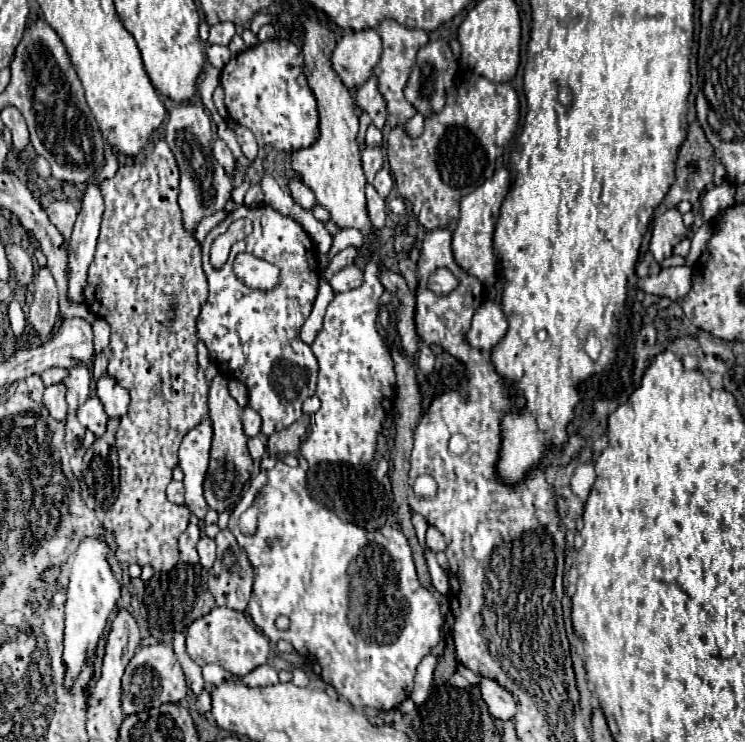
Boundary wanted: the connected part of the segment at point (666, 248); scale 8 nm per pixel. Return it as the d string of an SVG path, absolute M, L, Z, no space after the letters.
M669 209L655 219L655 229L651 235L651 253L661 263L663 259L673 255L673 247L687 237L687 229L683 225L681 213L677 209Z

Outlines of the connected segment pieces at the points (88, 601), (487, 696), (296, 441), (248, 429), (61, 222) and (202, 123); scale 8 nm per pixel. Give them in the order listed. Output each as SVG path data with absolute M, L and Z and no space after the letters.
M83 539L71 557L71 581L67 587L65 605L65 641L63 641L63 663L65 663L65 689L73 687L75 679L83 671L87 661L95 659L99 637L107 627L107 619L119 601L119 583L107 563L109 547L97 539Z
M483 677L479 687L481 687L481 697L487 703L491 717L501 719L501 721L515 717L515 711L517 711L515 701L507 689L503 689L497 681L489 677Z
M303 415L297 423L293 423L293 427L287 427L285 431L273 433L269 437L267 449L277 453L277 455L287 455L287 453L297 453L299 445L307 433L309 427L309 415Z
M249 405L243 409L243 429L247 437L255 437L261 433L261 417Z
M57 200L47 207L47 213L51 223L65 235L65 241L69 243L78 214L76 208L68 200Z
M189 101L175 105L165 127L165 141L171 147L181 171L179 209L181 209L183 229L191 233L197 229L201 219L225 209L225 203L229 201L233 191L233 181L225 175L225 169L213 159L211 139L213 139L211 119L201 105L193 105Z

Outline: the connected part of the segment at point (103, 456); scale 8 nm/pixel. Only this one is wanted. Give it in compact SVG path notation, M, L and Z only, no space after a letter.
M109 419L107 433L87 451L83 459L83 481L97 509L107 511L119 495L119 465L115 451L117 419Z

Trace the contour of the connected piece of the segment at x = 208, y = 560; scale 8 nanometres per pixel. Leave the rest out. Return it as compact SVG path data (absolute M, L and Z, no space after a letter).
M201 535L201 541L197 543L197 551L199 551L199 561L205 569L209 569L213 565L215 559L215 541L209 539L207 535Z

